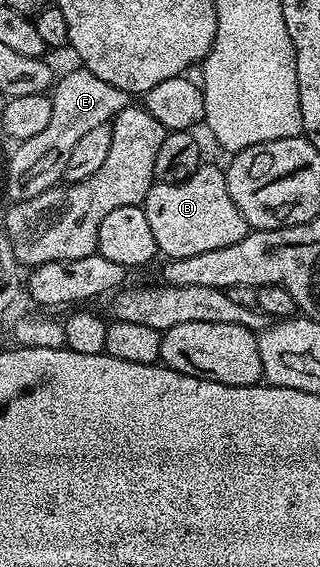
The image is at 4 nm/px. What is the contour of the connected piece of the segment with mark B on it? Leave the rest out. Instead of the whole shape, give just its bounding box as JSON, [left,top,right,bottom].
[141,165,248,259]

